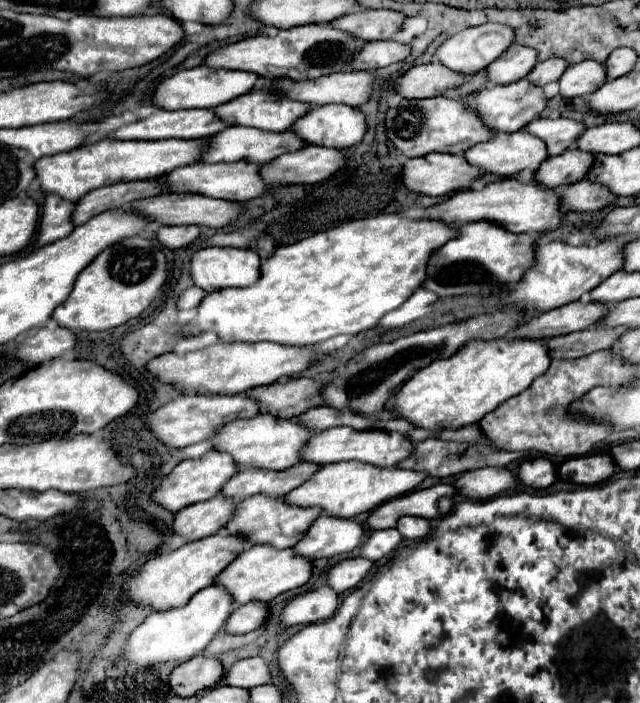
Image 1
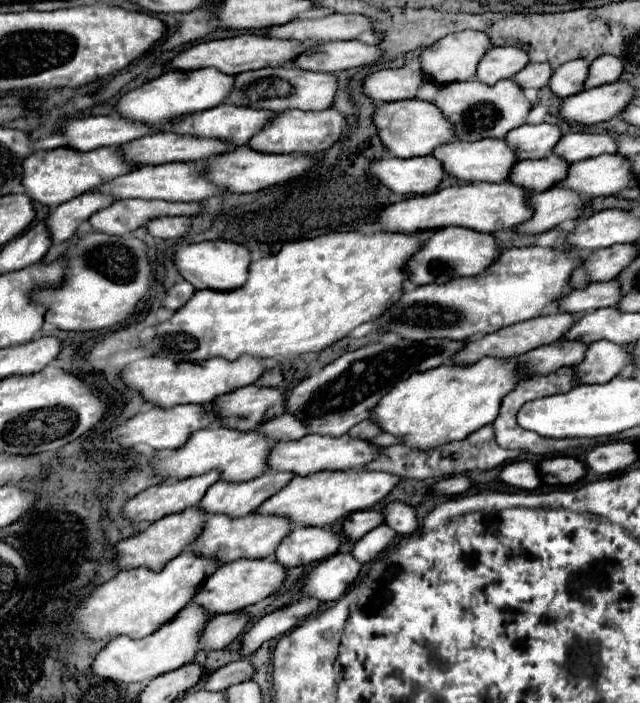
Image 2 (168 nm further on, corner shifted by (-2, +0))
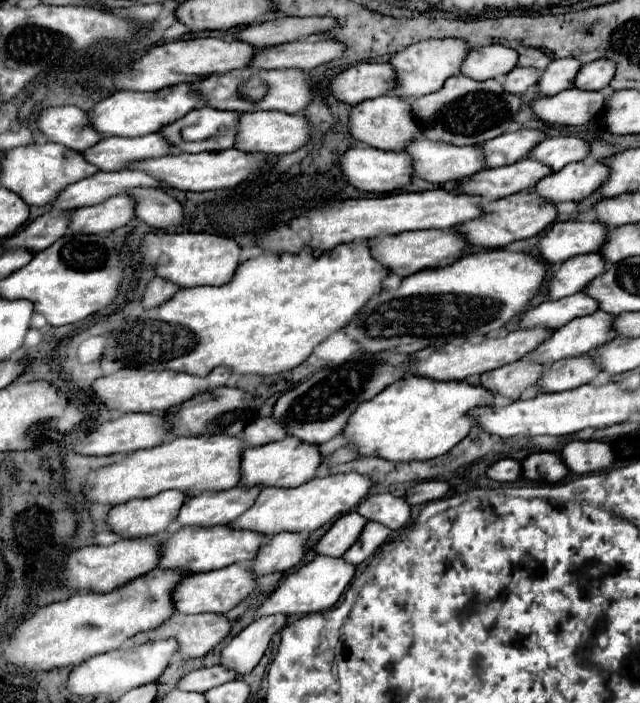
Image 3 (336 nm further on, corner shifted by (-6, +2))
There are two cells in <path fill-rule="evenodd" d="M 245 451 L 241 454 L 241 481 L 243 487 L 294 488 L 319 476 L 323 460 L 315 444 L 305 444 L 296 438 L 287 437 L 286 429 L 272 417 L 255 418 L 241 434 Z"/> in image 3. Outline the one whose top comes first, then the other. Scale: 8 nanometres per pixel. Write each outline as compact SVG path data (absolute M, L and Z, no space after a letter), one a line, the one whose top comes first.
M272 417L255 418L241 434L245 447L257 447L270 442L278 442L287 437L286 429Z
M286 437L278 442L263 446L245 447L241 454L241 481L243 487L294 488L319 476L319 466L323 460L315 444L305 444L296 438Z

